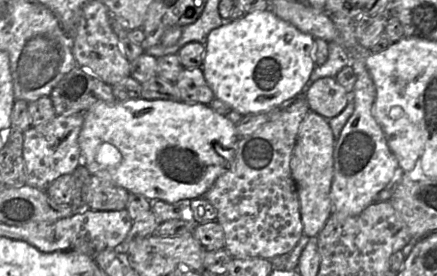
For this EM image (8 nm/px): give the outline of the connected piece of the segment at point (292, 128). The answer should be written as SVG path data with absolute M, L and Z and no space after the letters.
M299 95L284 108L268 112L268 120L256 132L239 137L234 158L226 172L220 175L202 196L217 211L217 222L225 237L225 249L234 258L261 257L271 260L288 254L303 235L299 199L291 172L291 158L301 122L310 111L305 95Z

